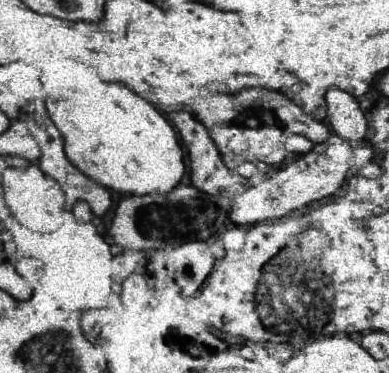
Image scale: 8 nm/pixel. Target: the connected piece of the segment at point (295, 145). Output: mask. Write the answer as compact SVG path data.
M291 135L287 141L285 141L285 149L289 153L309 153L309 149L313 149L313 141L309 141L307 137L297 137L297 135Z

